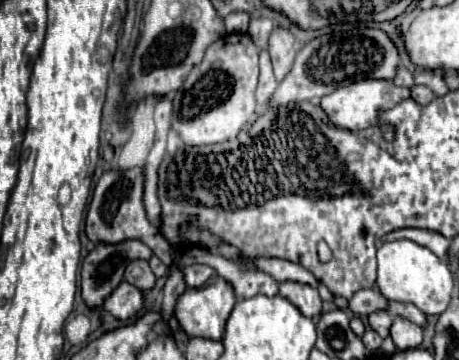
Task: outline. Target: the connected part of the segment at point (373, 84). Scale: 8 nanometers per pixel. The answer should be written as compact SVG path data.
M368 79L368 81L358 81L358 83L352 83L348 87L336 89L334 93L326 95L320 101L320 107L336 127L342 127L342 129L356 133L356 131L366 129L370 125L378 125L378 113L380 111L392 109L394 105L398 105L400 101L404 101L408 97L410 97L410 89L406 89L406 87L396 87L396 85L392 85L392 81Z

